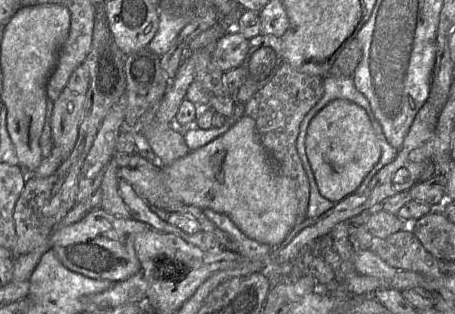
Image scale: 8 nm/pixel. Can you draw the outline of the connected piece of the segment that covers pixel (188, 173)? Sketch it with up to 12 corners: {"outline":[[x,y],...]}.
{"outline":[[242,116],[162,171],[176,199],[279,244],[294,181]]}

